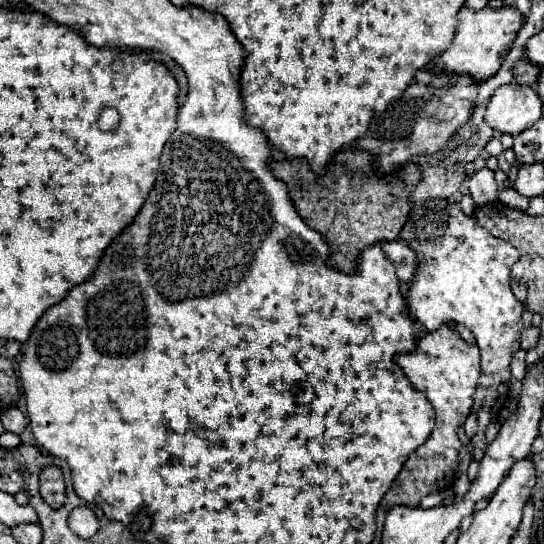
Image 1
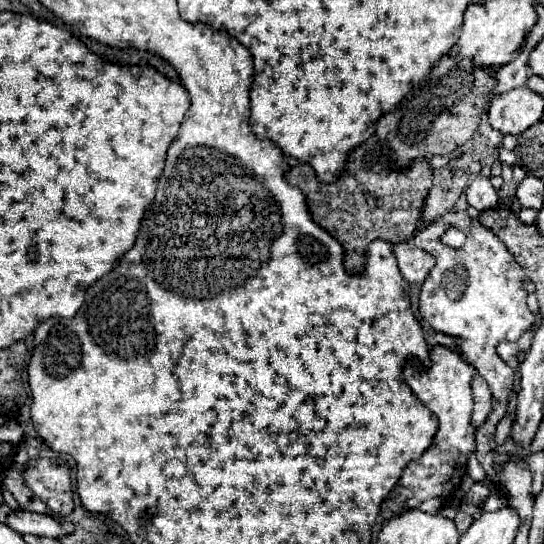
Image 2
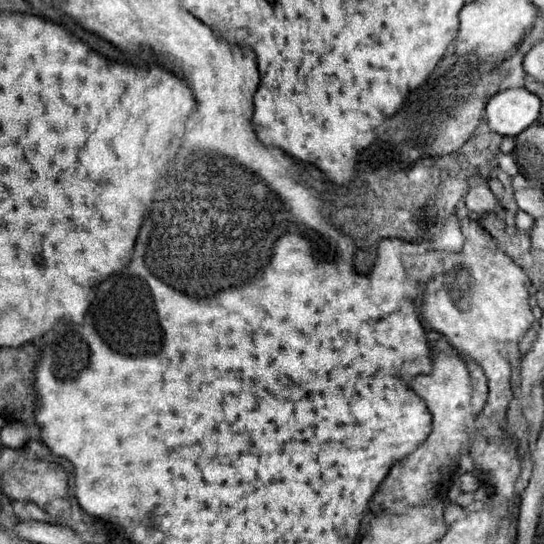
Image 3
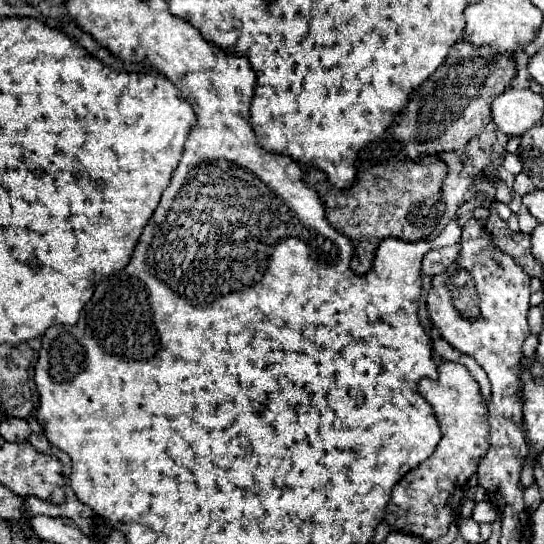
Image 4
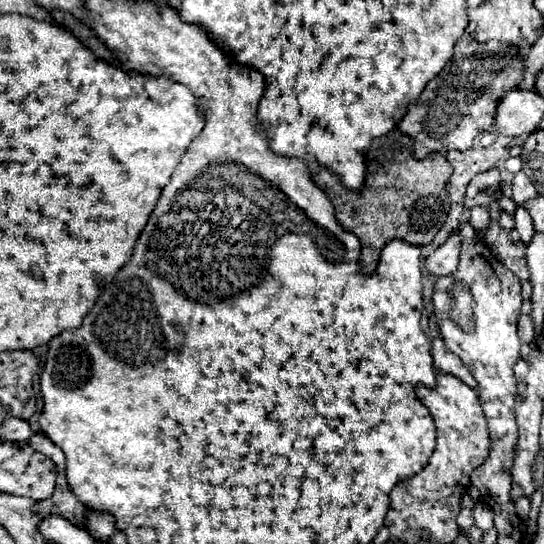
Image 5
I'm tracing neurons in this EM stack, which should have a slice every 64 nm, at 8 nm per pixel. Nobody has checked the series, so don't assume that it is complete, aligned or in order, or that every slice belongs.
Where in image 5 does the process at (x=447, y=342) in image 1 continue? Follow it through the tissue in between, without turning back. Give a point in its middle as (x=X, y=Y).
(x=423, y=511)

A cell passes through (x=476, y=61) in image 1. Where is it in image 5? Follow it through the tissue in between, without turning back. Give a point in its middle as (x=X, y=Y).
(x=508, y=16)

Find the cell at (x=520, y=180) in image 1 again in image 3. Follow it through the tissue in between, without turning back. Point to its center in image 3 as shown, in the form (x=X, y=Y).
(x=530, y=200)

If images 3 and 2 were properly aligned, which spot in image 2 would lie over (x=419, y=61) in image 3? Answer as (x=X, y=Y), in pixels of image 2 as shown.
(x=423, y=58)

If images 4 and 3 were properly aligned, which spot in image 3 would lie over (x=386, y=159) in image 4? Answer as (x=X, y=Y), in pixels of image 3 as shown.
(x=389, y=161)

